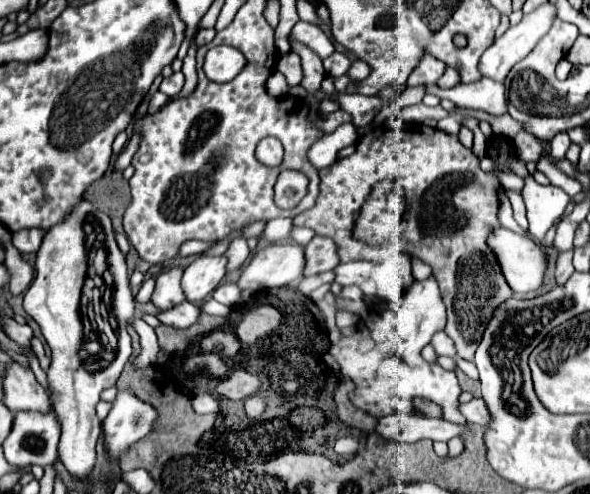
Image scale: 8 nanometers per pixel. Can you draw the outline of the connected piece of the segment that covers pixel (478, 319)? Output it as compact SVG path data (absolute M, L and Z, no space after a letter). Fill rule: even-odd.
M406 123L404 129L376 127L358 139L356 151L350 157L318 173L320 195L316 205L298 213L294 225L310 227L318 235L330 237L338 245L340 263L368 259L370 255L370 245L354 241L350 233L372 185L376 185L378 179L396 179L402 185L412 183L406 211L404 253L432 265L448 313L444 331L454 341L456 355L472 359L490 313L494 313L498 303L512 297L512 289L500 275L498 263L486 245L490 229L500 227L496 217L498 177L484 173L472 151L466 149L456 135L420 123Z

